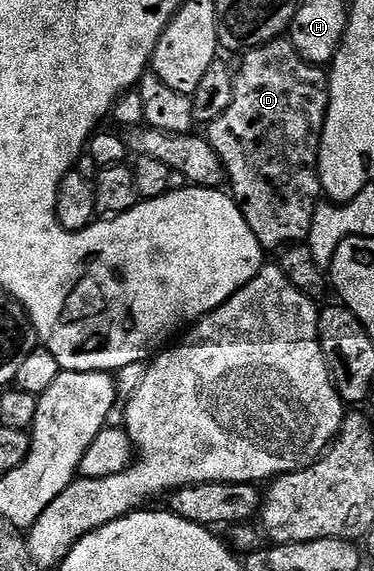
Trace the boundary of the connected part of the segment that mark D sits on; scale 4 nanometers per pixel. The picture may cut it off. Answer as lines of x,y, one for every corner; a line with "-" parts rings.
288,38
272,39
270,43
264,43
258,47
244,52
240,56
241,64
235,67
233,77
233,96
231,97
231,105
227,105
227,109
221,116
208,124
207,138
209,144
215,149
215,153
219,153
219,157
225,166
228,186
231,188
233,200
237,202
237,207
243,213
243,217
247,221
247,225
251,225
251,233
255,233
255,237
259,241
262,249
269,247
277,247
276,249
284,249
290,245
301,245
306,242
311,233
311,221
315,217
317,208
323,199
321,190
321,178
317,172
317,162
319,161
319,153
321,152
321,134
325,128
325,118
329,112
329,77
328,74
318,64
309,63
294,49

